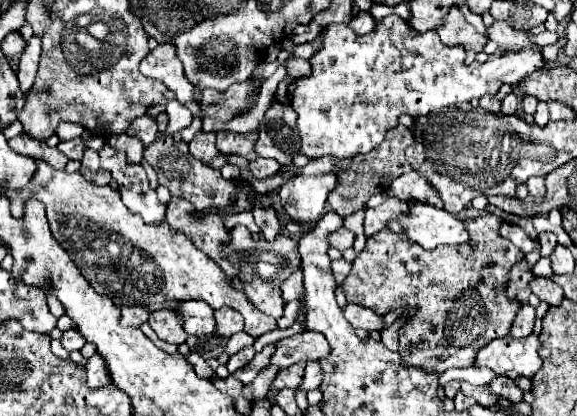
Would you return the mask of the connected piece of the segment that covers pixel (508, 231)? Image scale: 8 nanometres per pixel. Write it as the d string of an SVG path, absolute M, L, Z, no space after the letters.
M503 224L501 226L501 236L503 238L507 238L507 240L511 240L521 252L531 252L533 248L535 248L535 244L533 244L533 240L519 228L519 226L513 226L513 224Z

